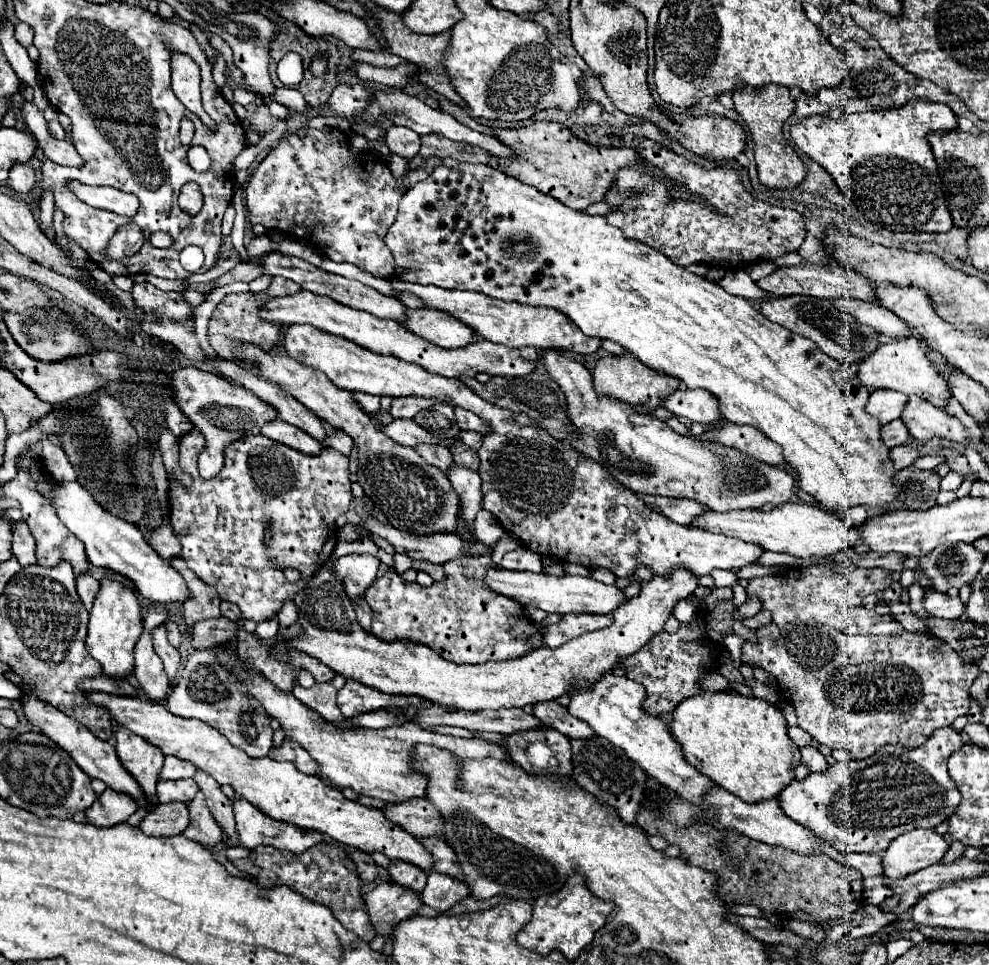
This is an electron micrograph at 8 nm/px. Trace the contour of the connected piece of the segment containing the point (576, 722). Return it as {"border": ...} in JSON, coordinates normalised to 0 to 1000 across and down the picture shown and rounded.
{"border":[[[548,726],[540,731],[540,743],[544,743],[550,751],[560,753],[574,766],[597,766],[601,764],[601,758],[595,753],[595,749],[588,749],[586,745],[580,745],[572,733],[568,733],[564,726]]]}

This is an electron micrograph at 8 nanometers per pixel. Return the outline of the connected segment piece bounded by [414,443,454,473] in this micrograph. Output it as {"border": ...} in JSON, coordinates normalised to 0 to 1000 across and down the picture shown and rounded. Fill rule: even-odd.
{"border":[[[429,459],[429,461],[419,463],[419,467],[421,467],[425,474],[429,474],[431,480],[443,484],[447,490],[453,490],[455,484],[459,482],[459,478],[457,478],[457,469],[455,469],[453,463],[447,463],[447,461],[433,461],[433,459]]]}

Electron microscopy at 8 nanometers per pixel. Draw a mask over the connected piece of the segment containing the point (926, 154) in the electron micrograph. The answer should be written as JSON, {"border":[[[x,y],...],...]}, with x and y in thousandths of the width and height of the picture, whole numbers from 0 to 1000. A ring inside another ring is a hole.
{"border":[[[924,105],[916,107],[904,117],[853,117],[849,123],[821,119],[811,123],[799,134],[803,150],[833,173],[851,200],[868,215],[872,225],[898,239],[934,239],[934,241],[957,241],[963,237],[963,227],[954,208],[952,188],[946,175],[944,159],[938,148],[938,138],[948,134],[967,134],[969,125],[959,109]]]}

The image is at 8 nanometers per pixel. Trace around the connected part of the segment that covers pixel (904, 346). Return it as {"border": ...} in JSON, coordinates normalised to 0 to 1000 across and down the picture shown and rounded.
{"border":[[[928,351],[892,355],[886,364],[882,364],[876,372],[868,376],[868,393],[878,403],[902,403],[916,409],[928,409],[948,422],[957,420],[957,413],[961,411],[957,395],[948,389],[948,384],[944,384],[944,380],[940,380],[940,374],[936,374],[934,362]]]}

